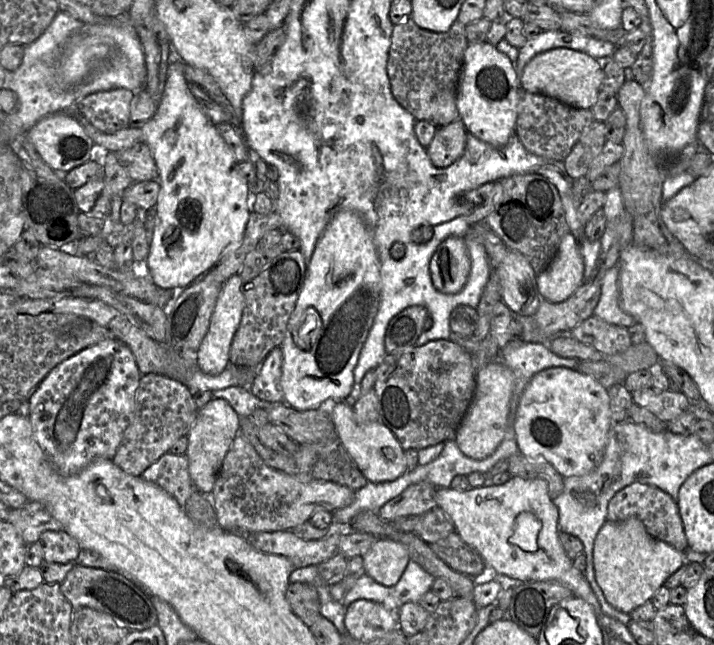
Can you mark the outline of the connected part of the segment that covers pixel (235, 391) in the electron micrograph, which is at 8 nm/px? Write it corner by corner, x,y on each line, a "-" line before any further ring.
231,386
213,391
212,395
226,400
240,417
250,417
257,409
269,410
278,405
255,397
248,386

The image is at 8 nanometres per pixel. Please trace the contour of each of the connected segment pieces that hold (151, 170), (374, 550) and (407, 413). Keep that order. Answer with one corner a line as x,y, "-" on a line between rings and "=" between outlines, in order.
136,143
128,149
114,152
132,182
152,181
158,178
154,157
145,143
=
379,538
363,559
367,575
384,586
393,586
401,578
411,558
404,544
388,538
=
438,339
400,354
386,355
374,371
373,390
379,400
380,421
393,432
404,450
420,450
455,438
476,387
476,370
470,353
449,339

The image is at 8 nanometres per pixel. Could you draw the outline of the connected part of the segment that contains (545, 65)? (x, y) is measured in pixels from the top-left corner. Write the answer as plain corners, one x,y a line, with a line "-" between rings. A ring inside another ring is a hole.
555,48
534,56
519,76
521,89
541,93
575,108
590,109
597,101
603,81
602,62
568,48

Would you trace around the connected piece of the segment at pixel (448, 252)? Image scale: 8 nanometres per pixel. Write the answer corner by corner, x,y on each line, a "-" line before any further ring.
451,236
443,240
430,260
433,286
444,294
456,294
465,285
470,273
470,258
465,241

